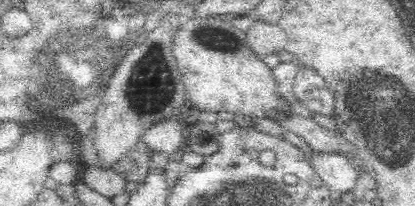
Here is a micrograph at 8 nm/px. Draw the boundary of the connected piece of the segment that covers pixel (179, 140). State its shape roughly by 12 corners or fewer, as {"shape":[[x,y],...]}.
{"shape":[[186,123],[158,124],[142,138],[170,157],[185,146]]}

